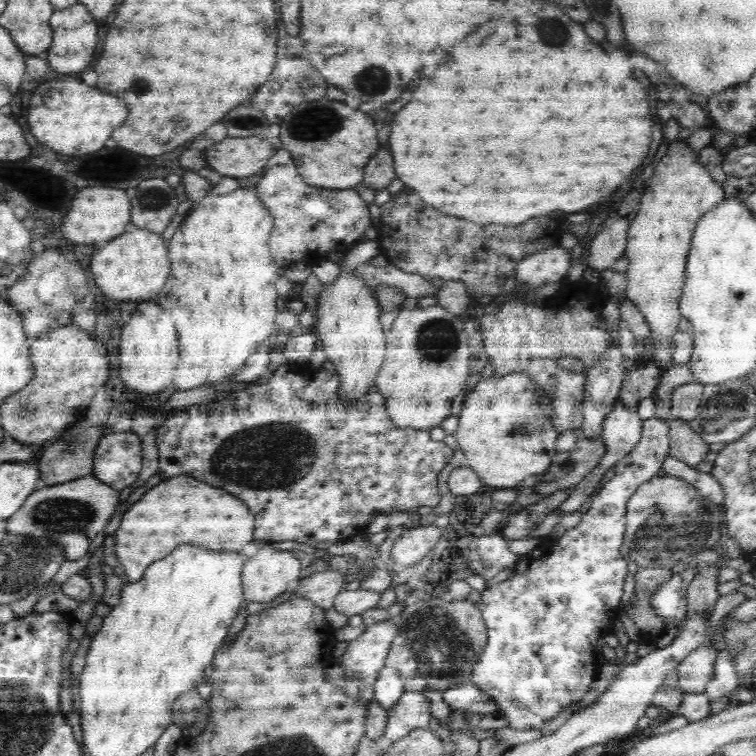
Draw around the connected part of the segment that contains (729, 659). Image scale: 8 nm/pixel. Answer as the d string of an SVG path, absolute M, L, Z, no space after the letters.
M722 647L714 666L714 674L710 682L706 684L705 693L711 701L716 702L736 692L740 686L741 682L734 668L734 655L728 651L728 647Z

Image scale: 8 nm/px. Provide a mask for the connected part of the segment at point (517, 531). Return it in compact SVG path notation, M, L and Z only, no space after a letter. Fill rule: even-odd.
M562 489L547 495L536 504L526 505L510 517L500 533L506 539L518 540L528 538L531 532L550 514L568 500L571 489ZM569 492L569 493L568 493Z

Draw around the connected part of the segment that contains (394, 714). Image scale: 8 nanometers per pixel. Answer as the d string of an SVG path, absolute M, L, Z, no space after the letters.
M404 691L400 700L388 711L382 739L388 739L391 744L398 742L403 736L416 729L427 729L432 719L430 700L422 691Z

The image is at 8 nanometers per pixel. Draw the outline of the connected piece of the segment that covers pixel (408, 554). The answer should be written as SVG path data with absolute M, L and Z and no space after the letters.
M433 523L407 529L395 540L390 558L394 560L398 569L416 566L433 550L442 533L442 529L434 526Z

